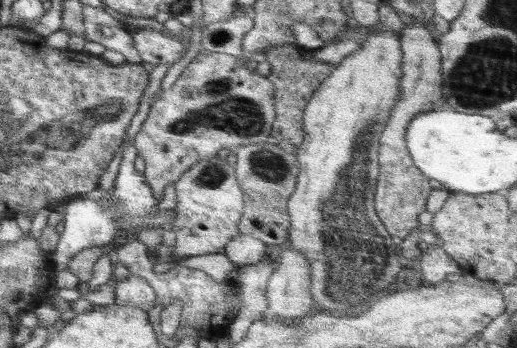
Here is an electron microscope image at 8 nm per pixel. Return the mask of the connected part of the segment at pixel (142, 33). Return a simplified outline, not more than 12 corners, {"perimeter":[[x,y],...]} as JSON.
{"perimeter":[[133,29],[142,63],[171,66],[185,45],[153,29]]}

